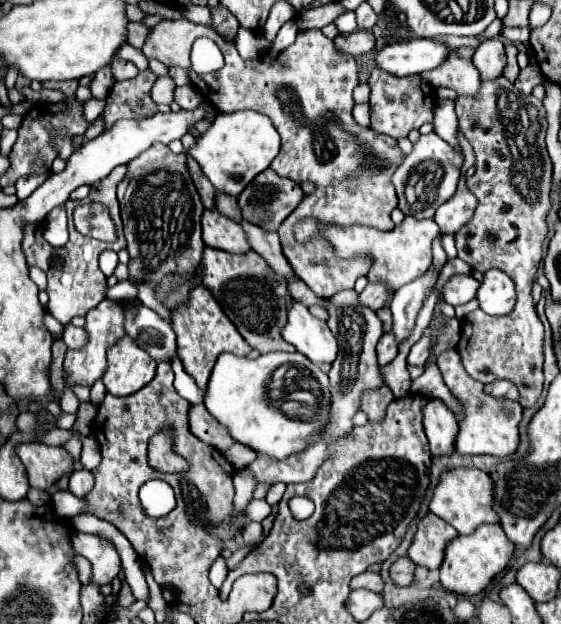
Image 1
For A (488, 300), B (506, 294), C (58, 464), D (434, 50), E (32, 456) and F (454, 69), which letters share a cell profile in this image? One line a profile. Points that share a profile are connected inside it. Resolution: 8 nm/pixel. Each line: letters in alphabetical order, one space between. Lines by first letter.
A B
C E
D
F

